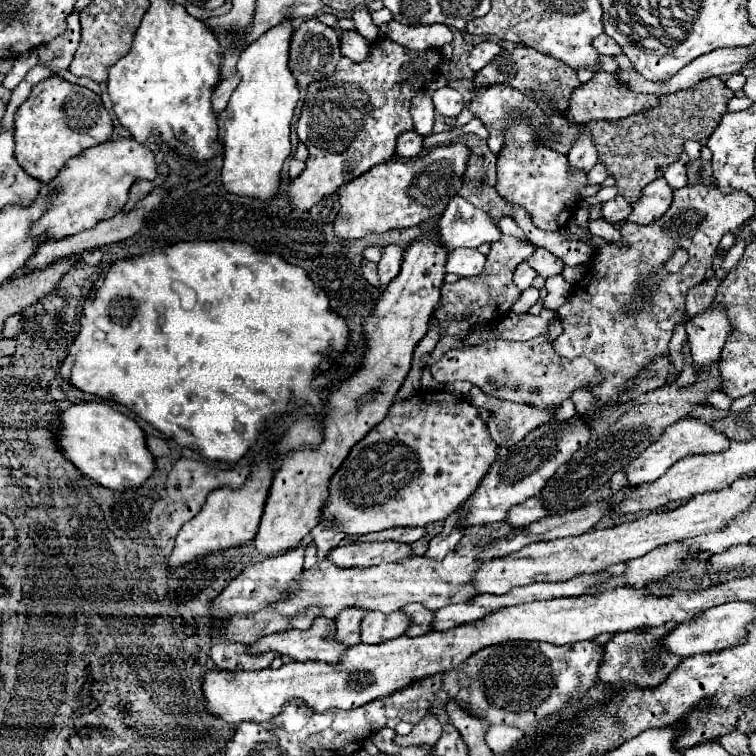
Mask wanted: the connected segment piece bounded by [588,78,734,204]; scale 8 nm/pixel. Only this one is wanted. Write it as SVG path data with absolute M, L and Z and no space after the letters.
M706 78L706 80L698 82L696 86L692 86L688 90L680 90L676 94L662 96L660 102L654 108L644 110L640 114L634 114L632 118L624 118L624 120L618 120L618 122L588 122L592 142L596 142L596 148L598 148L598 162L602 162L606 166L606 172L612 178L616 178L614 186L616 186L618 194L622 198L626 198L630 204L636 202L640 198L640 192L644 190L644 186L648 186L656 178L664 176L664 170L680 158L680 154L684 152L686 140L698 140L700 142L716 130L720 118L728 112L726 104L732 96L734 96L734 92L726 86L724 80Z

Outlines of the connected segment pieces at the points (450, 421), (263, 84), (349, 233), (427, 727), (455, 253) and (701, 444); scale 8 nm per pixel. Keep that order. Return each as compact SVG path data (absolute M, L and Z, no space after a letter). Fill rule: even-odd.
M418 392L418 396L414 394L412 398L406 398L406 400L400 400L400 402L394 402L388 416L378 424L374 426L348 454L348 458L344 460L344 464L340 466L340 470L334 474L334 478L330 480L330 500L328 500L328 506L324 508L324 516L322 516L322 522L326 522L328 526L334 526L336 530L342 530L344 534L368 534L368 532L378 532L378 530L386 530L386 528L396 528L396 526L426 526L430 522L440 522L440 520L446 520L464 500L468 500L474 490L480 486L482 478L486 476L486 472L490 470L492 462L496 460L496 444L492 442L490 434L488 434L488 428L486 424L482 422L478 410L466 402L464 398L456 398L454 394L448 394L448 392ZM332 516L336 516L334 522L328 522Z
M286 20L280 26L270 28L266 34L262 34L256 42L252 42L246 50L240 52L238 74L242 76L242 82L234 90L234 94L228 102L228 108L226 108L228 118L224 122L224 168L222 168L224 188L236 196L268 200L268 198L278 196L278 192L280 192L282 166L284 166L284 160L292 152L290 122L292 122L294 108L300 98L296 80L288 68L290 36L292 36L292 24L290 24L290 20Z
M460 142L432 148L414 160L388 160L346 182L338 189L340 209L334 220L334 234L342 240L358 240L368 232L388 232L392 228L418 226L440 216L460 186L470 150Z
M428 714L420 724L416 724L412 728L412 732L408 736L398 736L396 734L394 744L396 746L424 746L424 744L434 746L440 738L440 730L442 730L442 726L436 720L436 716Z
M456 248L448 254L446 270L456 276L468 278L480 274L480 270L484 270L484 262L486 256L482 256L476 248Z
M688 418L688 420L680 420L672 426L668 426L668 430L664 430L664 434L660 436L658 442L652 442L652 446L648 446L640 454L640 458L636 458L628 466L624 466L624 472L626 472L628 482L632 486L638 486L644 482L653 482L658 476L662 476L670 466L674 466L678 460L682 460L690 454L710 454L712 450L726 450L728 446L730 446L730 440L726 436L718 434L708 422Z

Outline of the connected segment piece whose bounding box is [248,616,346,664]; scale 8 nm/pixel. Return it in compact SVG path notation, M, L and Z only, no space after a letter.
M314 618L314 624L308 630L288 630L272 636L264 636L256 640L248 652L250 654L264 654L276 652L280 656L290 656L292 660L322 660L322 662L338 662L340 654L346 650L334 638L334 620L328 618Z

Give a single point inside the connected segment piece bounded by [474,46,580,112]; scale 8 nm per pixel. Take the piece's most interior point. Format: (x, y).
(522, 68)

